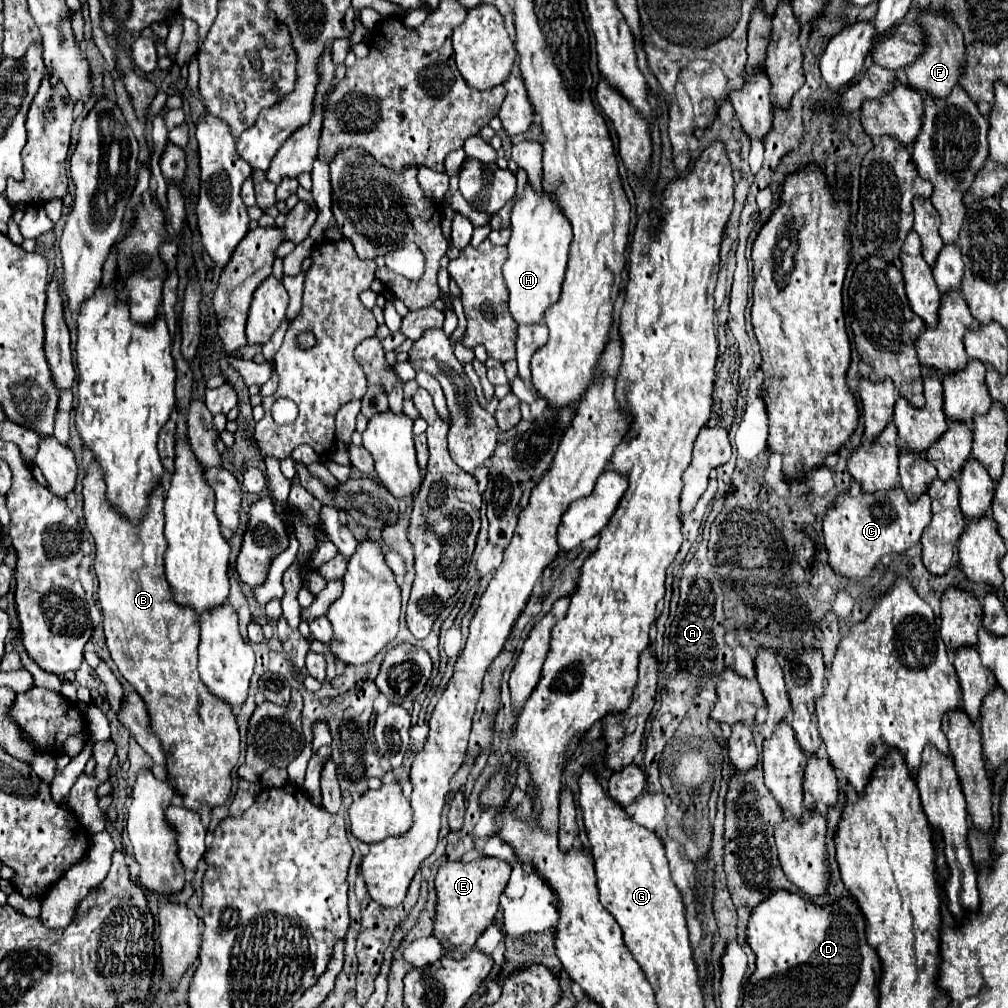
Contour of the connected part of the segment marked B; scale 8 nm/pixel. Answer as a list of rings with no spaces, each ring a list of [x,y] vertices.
[[[92,460],[90,462],[90,470],[84,478],[84,518],[86,518],[86,526],[96,542],[96,576],[98,576],[98,600],[102,604],[102,614],[104,614],[104,634],[106,634],[106,646],[112,654],[112,660],[114,664],[118,666],[118,672],[134,686],[134,690],[140,694],[140,698],[146,702],[146,710],[148,710],[148,716],[150,716],[150,728],[152,732],[156,734],[156,738],[160,740],[162,748],[166,750],[166,770],[168,770],[168,780],[170,784],[174,786],[176,794],[182,796],[182,806],[192,810],[192,812],[202,812],[202,808],[216,808],[216,806],[222,806],[228,802],[230,798],[230,790],[232,790],[232,768],[236,766],[238,762],[238,756],[240,756],[240,736],[238,736],[238,726],[236,726],[236,716],[232,714],[232,708],[228,708],[228,704],[220,702],[218,698],[214,698],[208,688],[202,684],[200,680],[199,672],[196,670],[198,666],[198,644],[200,640],[200,624],[198,624],[198,616],[194,614],[190,608],[182,608],[178,606],[174,600],[172,600],[172,594],[170,594],[170,586],[166,582],[166,576],[164,576],[164,552],[166,552],[166,540],[164,540],[164,498],[162,498],[162,486],[156,488],[156,492],[152,494],[150,498],[150,508],[148,508],[148,514],[146,518],[142,520],[140,526],[132,526],[126,522],[126,518],[122,518],[120,514],[116,514],[114,510],[110,510],[110,506],[106,504],[106,498],[104,498],[104,480],[102,480],[102,470],[100,466]]]

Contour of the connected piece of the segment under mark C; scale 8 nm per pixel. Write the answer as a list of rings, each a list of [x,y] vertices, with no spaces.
[[[902,488],[876,492],[876,494],[860,494],[856,498],[852,498],[850,494],[840,494],[834,506],[828,508],[824,518],[824,540],[828,550],[828,562],[836,574],[860,582],[872,574],[872,570],[882,560],[882,556],[906,554],[910,548],[914,548],[920,542],[920,536],[930,520],[932,520],[932,510],[930,510],[928,494],[924,494],[920,502],[908,502]]]

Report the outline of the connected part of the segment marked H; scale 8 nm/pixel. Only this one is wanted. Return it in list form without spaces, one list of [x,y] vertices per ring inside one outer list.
[[[530,186],[524,188],[522,200],[514,206],[512,210],[512,238],[508,242],[508,252],[510,258],[504,264],[504,282],[510,292],[508,308],[512,318],[518,324],[540,324],[544,318],[544,312],[558,302],[560,298],[560,288],[564,282],[564,272],[566,272],[566,262],[568,262],[568,248],[572,242],[572,228],[568,220],[562,216],[558,206],[548,198],[548,194],[536,194]]]

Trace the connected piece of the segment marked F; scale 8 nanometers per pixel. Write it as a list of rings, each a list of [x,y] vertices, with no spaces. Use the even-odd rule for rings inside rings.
[[[926,12],[920,16],[920,24],[924,26],[924,30],[928,34],[928,48],[924,50],[924,54],[918,62],[904,68],[904,72],[908,76],[908,86],[922,94],[928,94],[930,98],[946,98],[960,84],[960,76],[964,72],[966,46],[964,46],[962,34],[960,34],[958,26],[942,14]]]

